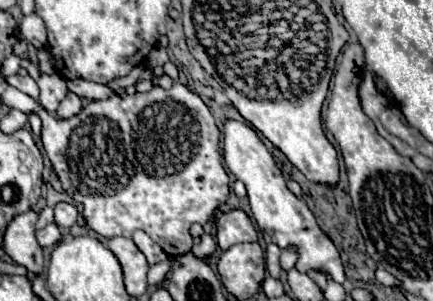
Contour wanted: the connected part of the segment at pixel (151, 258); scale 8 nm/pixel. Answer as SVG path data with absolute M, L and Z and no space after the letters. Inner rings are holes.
M136 231L136 233L132 235L132 241L134 241L136 247L144 253L144 257L146 257L146 261L148 261L150 265L156 265L156 263L162 263L162 261L168 259L168 255L166 255L144 231Z

